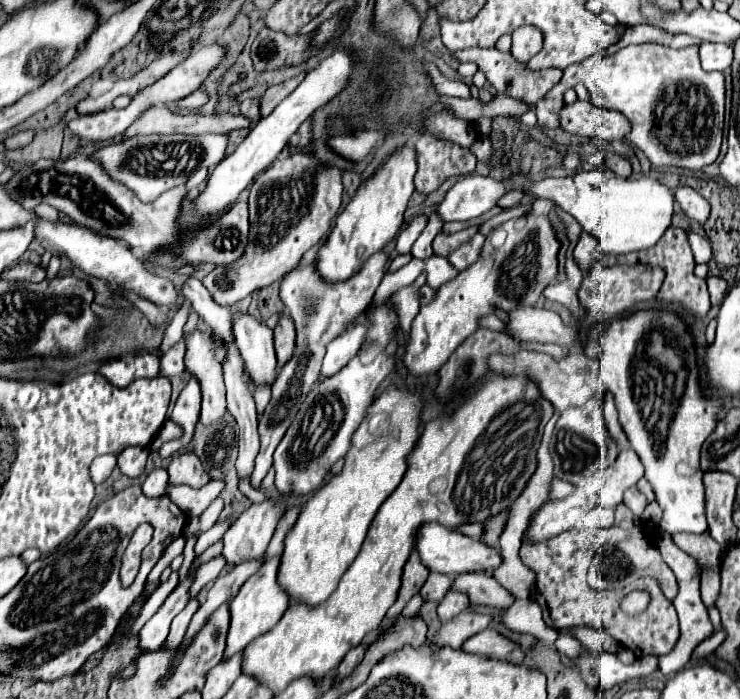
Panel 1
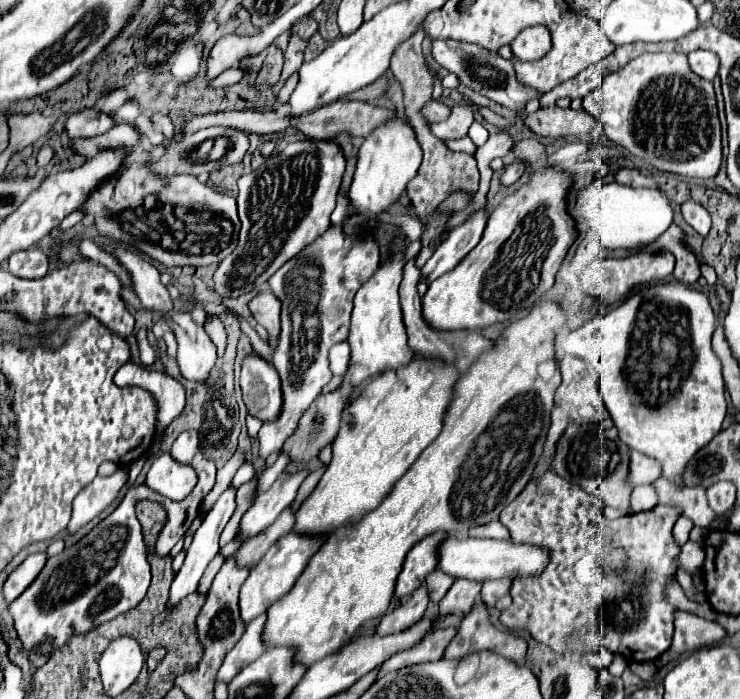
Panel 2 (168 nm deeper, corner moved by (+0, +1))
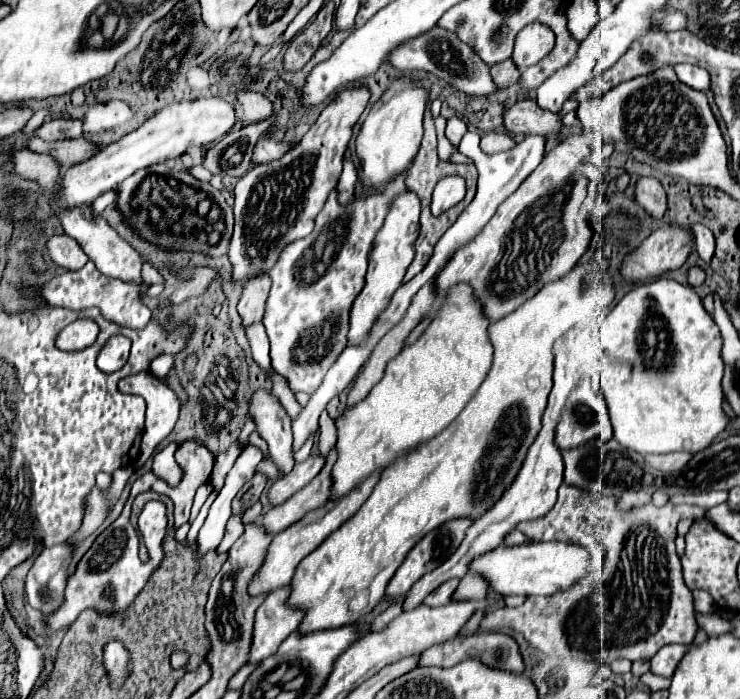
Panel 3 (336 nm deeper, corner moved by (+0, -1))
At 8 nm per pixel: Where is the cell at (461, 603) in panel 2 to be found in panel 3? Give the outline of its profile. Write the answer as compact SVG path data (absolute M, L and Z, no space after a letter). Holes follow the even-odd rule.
M465 574L463 578L461 578L461 582L459 582L459 586L457 586L457 590L455 590L455 594L453 594L453 600L455 602L463 602L463 600L481 600L481 598L485 598L485 594L487 594L487 582L481 578L481 576L477 576L477 574Z

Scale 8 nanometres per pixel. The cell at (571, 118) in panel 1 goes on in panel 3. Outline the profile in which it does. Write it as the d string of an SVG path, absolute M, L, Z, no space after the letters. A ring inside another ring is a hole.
M519 100L509 110L505 110L503 116L505 128L511 134L539 134L539 136L557 136L563 128L561 116L553 114L549 110L543 110L537 106L535 100Z

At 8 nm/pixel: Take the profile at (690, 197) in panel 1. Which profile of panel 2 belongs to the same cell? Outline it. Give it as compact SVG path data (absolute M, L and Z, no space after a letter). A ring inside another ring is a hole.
M685 202L681 206L681 212L683 212L685 222L695 232L699 232L699 236L705 238L709 234L709 230L711 230L711 216L709 216L709 212L701 204L697 204L697 202Z

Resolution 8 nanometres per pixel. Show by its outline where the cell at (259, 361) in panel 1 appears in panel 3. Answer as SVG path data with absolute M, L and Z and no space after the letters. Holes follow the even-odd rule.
M259 388L249 398L249 418L255 422L259 436L269 444L271 460L281 470L281 476L293 468L293 434L291 434L291 418L281 406L279 398L269 390Z

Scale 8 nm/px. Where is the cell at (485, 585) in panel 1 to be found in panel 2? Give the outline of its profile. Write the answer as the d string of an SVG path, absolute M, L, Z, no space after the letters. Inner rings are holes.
M475 604L473 612L467 614L465 620L459 624L457 634L451 640L451 646L445 648L443 658L463 658L479 650L491 650L517 664L523 664L527 642L517 634L511 636L511 632L497 630L489 622L487 608L483 604Z

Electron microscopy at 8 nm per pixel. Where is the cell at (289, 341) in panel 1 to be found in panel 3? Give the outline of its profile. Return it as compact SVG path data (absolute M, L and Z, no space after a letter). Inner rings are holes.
M263 274L263 278L255 278L255 282L247 282L237 306L243 318L243 326L251 326L263 320L269 290L271 290L271 278L267 274Z

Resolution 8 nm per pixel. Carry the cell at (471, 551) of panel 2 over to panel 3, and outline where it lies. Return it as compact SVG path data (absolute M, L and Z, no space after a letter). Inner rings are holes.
M527 542L521 546L497 546L469 562L469 572L479 574L499 594L551 596L569 588L589 570L589 552L567 542Z

